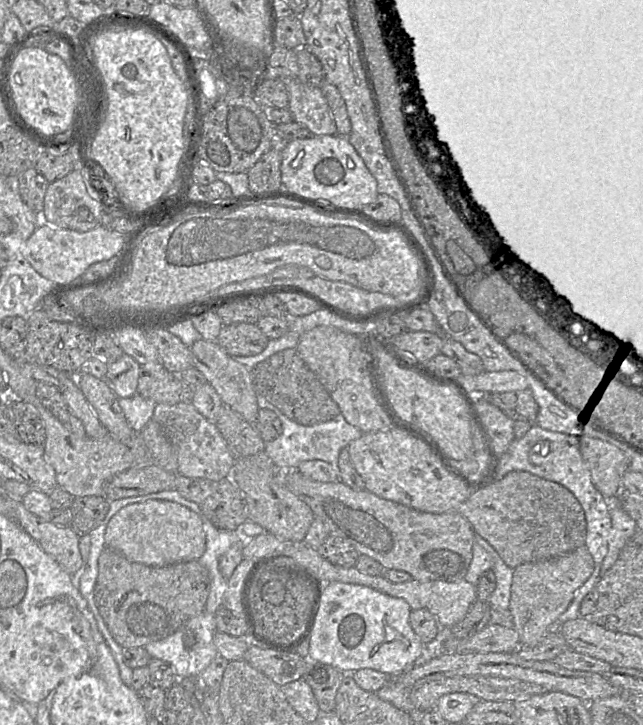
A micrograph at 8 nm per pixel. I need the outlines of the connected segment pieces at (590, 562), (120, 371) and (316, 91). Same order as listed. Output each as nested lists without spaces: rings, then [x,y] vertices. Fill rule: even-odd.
[[[586,545],[558,557],[524,563],[514,568],[509,611],[520,646],[537,645],[555,627],[559,616],[573,600],[575,591],[586,582],[593,570],[594,560]]]
[[[124,354],[108,365],[104,380],[119,398],[131,397],[137,393],[140,367],[135,359]]]
[[[280,78],[289,93],[288,109],[293,121],[305,126],[311,135],[336,135],[336,125],[321,87],[309,87],[297,78]]]

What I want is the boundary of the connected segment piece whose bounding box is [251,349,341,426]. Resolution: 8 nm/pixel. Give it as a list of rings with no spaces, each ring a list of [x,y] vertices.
[[[286,349],[271,355],[251,369],[251,381],[257,395],[263,396],[284,415],[304,426],[332,420],[341,413],[338,404],[308,368],[296,349]]]

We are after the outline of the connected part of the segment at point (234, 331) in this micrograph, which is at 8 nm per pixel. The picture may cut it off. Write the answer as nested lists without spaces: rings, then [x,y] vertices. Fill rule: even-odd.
[[[234,323],[222,326],[217,344],[231,357],[260,354],[269,339],[256,324]]]

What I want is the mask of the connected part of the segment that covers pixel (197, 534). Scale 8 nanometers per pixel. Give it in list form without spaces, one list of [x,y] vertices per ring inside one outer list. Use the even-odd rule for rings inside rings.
[[[148,500],[121,508],[109,521],[105,546],[128,560],[147,566],[163,567],[198,560],[206,548],[206,537],[199,515],[168,500]]]

